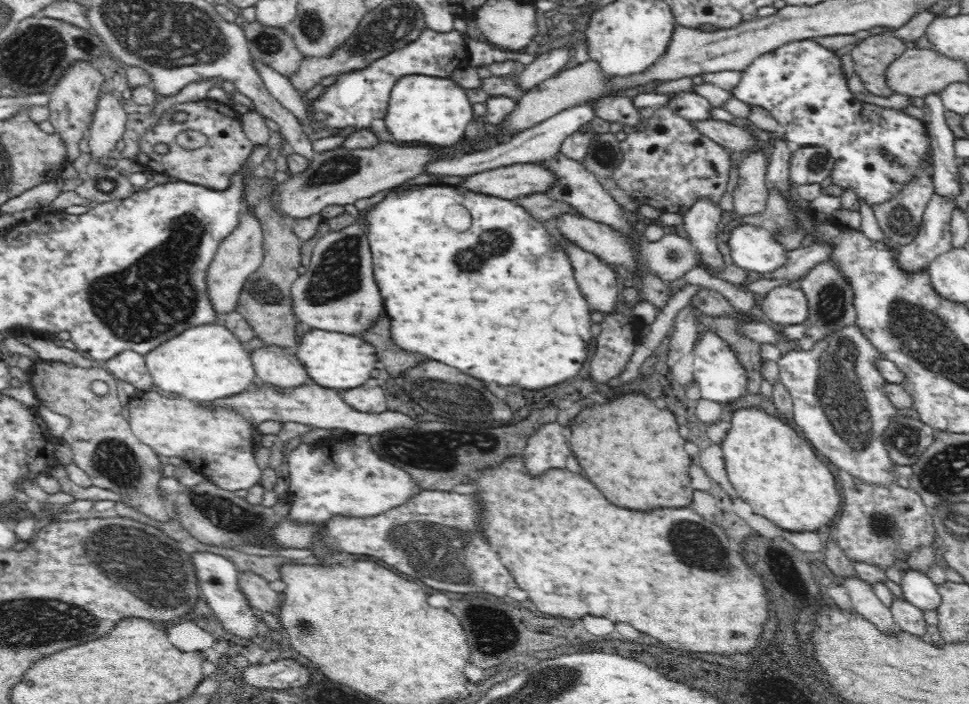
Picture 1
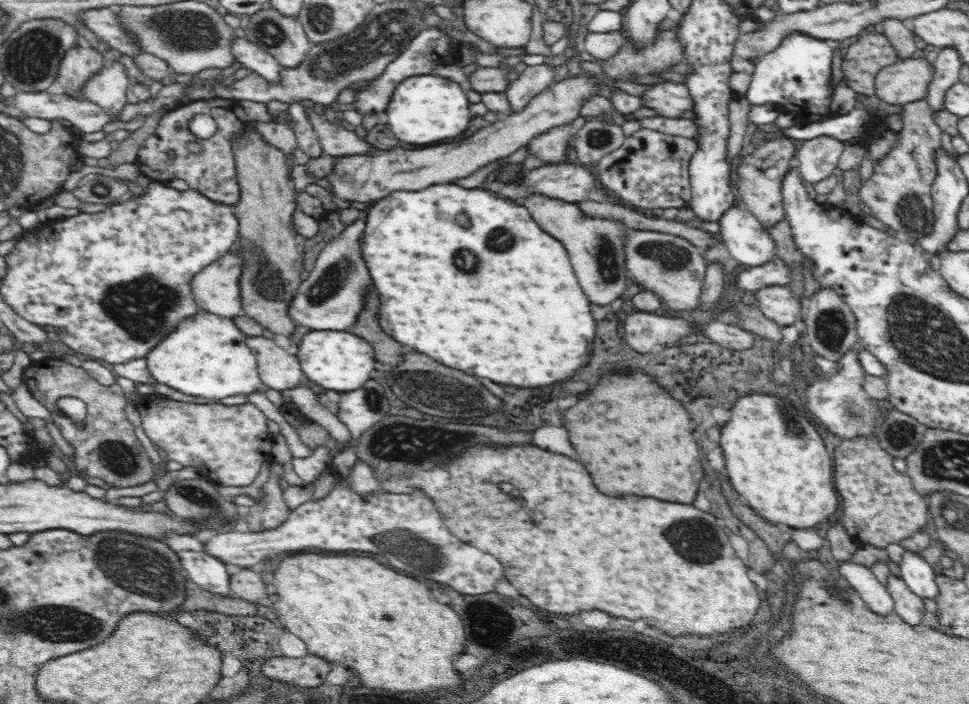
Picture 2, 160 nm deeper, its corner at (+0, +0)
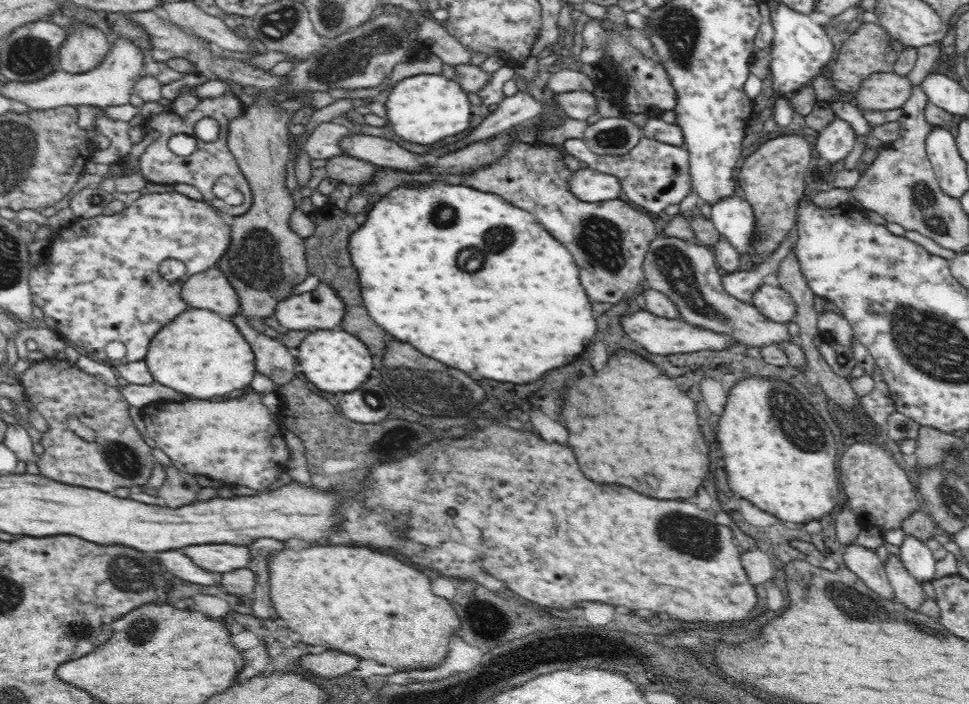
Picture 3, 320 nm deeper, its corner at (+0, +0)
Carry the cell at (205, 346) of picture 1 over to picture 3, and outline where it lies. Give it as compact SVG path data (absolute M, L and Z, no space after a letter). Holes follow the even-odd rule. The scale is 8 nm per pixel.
M190 308L172 320L172 326L164 326L156 338L152 338L145 363L153 380L174 388L176 392L199 399L224 397L232 390L249 388L255 372L255 352L242 338L230 318L208 309Z

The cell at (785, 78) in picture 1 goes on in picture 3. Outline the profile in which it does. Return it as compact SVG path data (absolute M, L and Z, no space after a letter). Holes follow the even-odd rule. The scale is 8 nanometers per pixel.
M768 2L770 17L767 22L775 32L769 72L772 74L773 88L779 96L790 98L801 88L810 86L824 66L832 60L834 45L824 31L821 22L815 20L815 15L804 15L782 2Z

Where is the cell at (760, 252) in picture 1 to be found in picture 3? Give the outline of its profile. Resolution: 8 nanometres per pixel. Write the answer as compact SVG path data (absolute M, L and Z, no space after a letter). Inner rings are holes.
M731 197L711 206L711 221L718 232L728 239L740 254L750 252L754 232L755 214L744 197Z

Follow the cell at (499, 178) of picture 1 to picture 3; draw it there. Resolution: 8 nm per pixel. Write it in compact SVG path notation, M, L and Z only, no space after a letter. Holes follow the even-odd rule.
M589 167L574 172L572 178L568 180L568 187L584 203L616 201L621 193L616 177Z

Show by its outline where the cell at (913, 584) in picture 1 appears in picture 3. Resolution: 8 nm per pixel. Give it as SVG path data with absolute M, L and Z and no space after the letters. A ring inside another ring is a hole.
M906 535L899 548L899 558L904 567L906 567L906 571L908 571L916 581L933 582L934 568L936 568L937 560L934 559L926 543L920 541L918 537Z

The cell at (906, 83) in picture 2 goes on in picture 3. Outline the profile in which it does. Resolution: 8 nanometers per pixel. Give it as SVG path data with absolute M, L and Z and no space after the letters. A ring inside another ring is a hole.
M880 72L872 74L866 81L863 82L860 90L856 92L855 104L857 108L861 110L867 110L868 112L884 112L884 110L894 110L901 108L904 103L911 97L911 90L915 88L910 85L910 81L906 78L906 75L896 74L892 72Z

